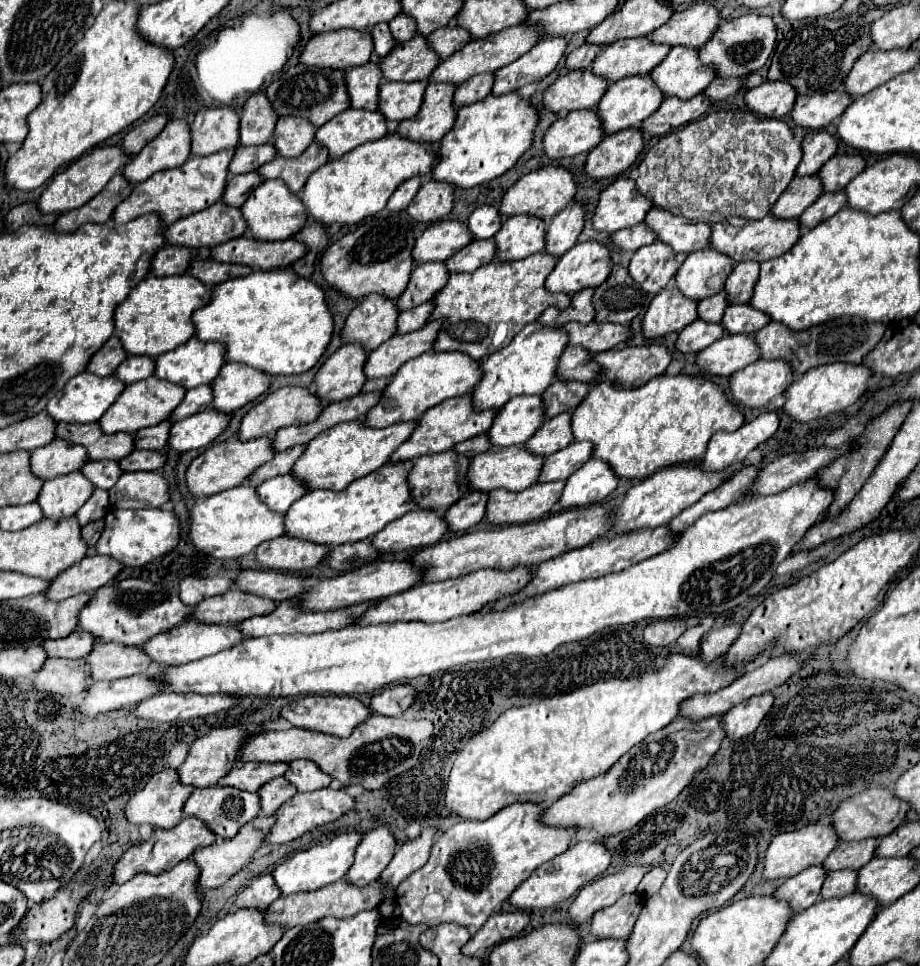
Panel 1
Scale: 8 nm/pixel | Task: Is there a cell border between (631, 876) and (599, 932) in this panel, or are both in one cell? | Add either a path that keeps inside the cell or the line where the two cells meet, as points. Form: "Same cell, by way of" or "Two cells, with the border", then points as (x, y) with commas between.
Two cells, with the border (591, 919), (598, 910), (615, 904), (626, 894), (635, 893)

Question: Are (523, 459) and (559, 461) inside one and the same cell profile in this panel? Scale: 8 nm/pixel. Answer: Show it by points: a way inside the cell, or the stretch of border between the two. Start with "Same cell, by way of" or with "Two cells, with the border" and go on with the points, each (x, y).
Two cells, with the border (538, 482), (541, 467), (543, 467), (545, 462), (545, 457)

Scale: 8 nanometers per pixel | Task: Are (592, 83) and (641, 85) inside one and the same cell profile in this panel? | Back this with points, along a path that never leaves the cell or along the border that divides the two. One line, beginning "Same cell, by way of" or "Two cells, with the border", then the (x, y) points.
Two cells, with the border (595, 108), (600, 103), (602, 96), (604, 96), (604, 94), (608, 91), (608, 88), (610, 87), (611, 83)

